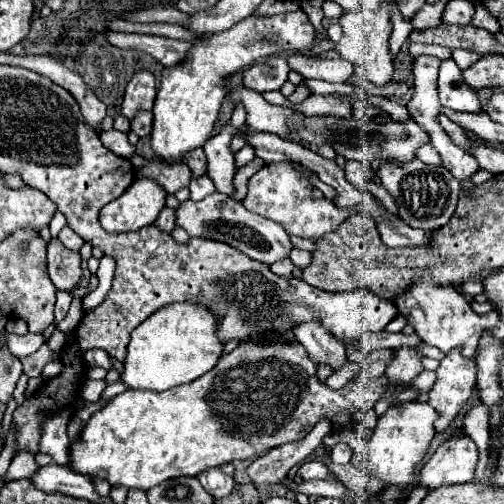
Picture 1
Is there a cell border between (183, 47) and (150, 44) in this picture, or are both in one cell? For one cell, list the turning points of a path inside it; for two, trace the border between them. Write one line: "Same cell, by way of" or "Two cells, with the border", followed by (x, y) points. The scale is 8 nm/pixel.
Same cell, by way of (167, 44)

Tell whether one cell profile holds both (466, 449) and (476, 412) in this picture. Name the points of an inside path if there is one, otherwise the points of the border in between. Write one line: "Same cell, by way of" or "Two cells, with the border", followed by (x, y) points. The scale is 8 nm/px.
Two cells, with the border (464, 434), (467, 434), (471, 439), (473, 439), (473, 441), (475, 441), (479, 449), (480, 455), (479, 462), (477, 463), (476, 468), (476, 480)

